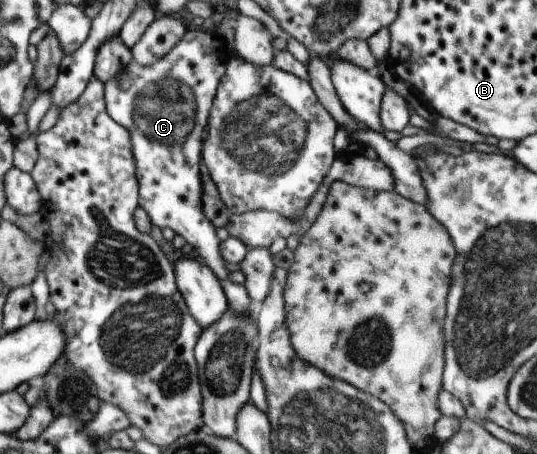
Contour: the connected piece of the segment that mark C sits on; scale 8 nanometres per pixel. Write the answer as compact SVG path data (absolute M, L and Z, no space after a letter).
M187 30L177 46L150 67L140 67L132 60L128 67L105 84L105 102L108 104L109 116L131 133L134 142L136 176L140 182L140 208L147 213L153 227L161 230L170 228L182 236L186 243L192 245L200 260L214 272L224 288L229 310L238 315L248 315L251 312L252 298L246 291L244 282L229 279L231 274L222 256L222 243L216 234L216 228L204 215L201 202L200 162L204 160L204 142L201 135L208 128L210 110L213 108L218 86L234 56L234 51L230 52L224 40L217 34Z

